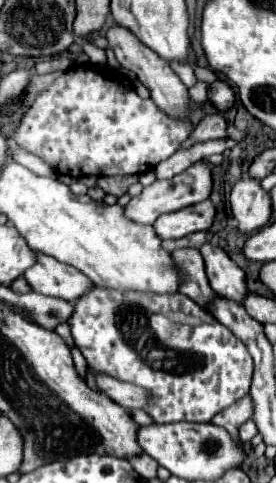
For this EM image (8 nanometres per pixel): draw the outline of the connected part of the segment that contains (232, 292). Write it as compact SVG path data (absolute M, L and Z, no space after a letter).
M204 243L200 253L206 263L206 277L216 295L234 299L242 303L246 293L246 275L244 271L226 255L224 249Z

